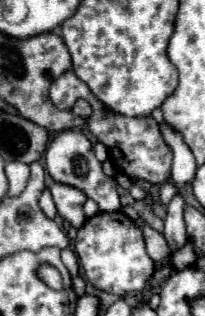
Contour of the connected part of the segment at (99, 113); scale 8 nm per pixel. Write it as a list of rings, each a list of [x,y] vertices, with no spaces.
[[[92,96],[92,118],[88,122],[88,130],[108,148],[108,160],[114,164],[118,172],[130,174],[140,180],[148,180],[150,184],[162,184],[170,178],[172,166],[172,150],[164,144],[158,124],[152,118],[128,118],[122,114],[108,114],[102,108],[102,102]]]

